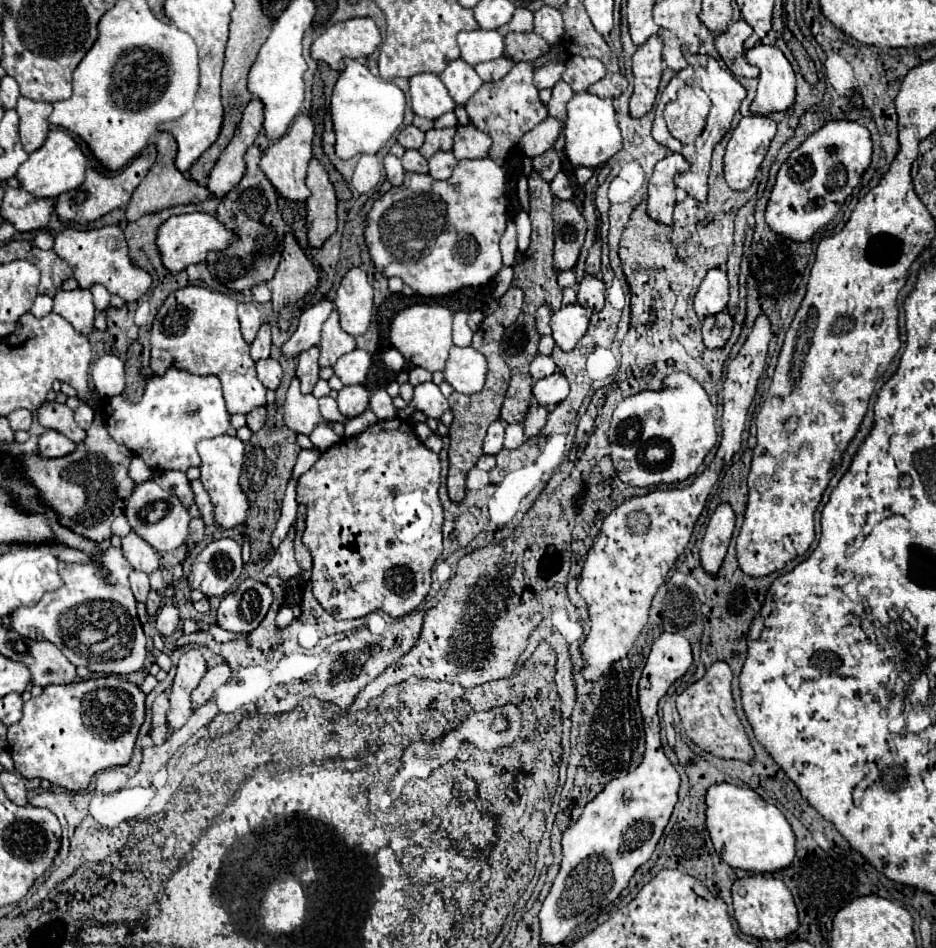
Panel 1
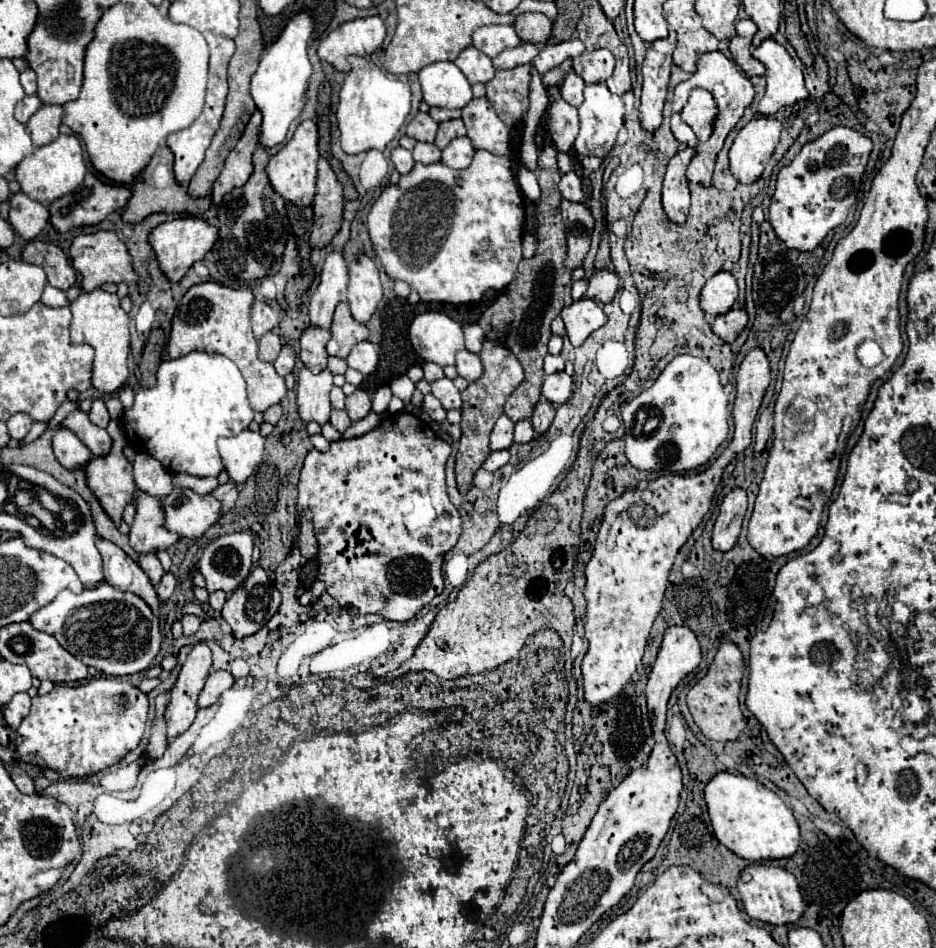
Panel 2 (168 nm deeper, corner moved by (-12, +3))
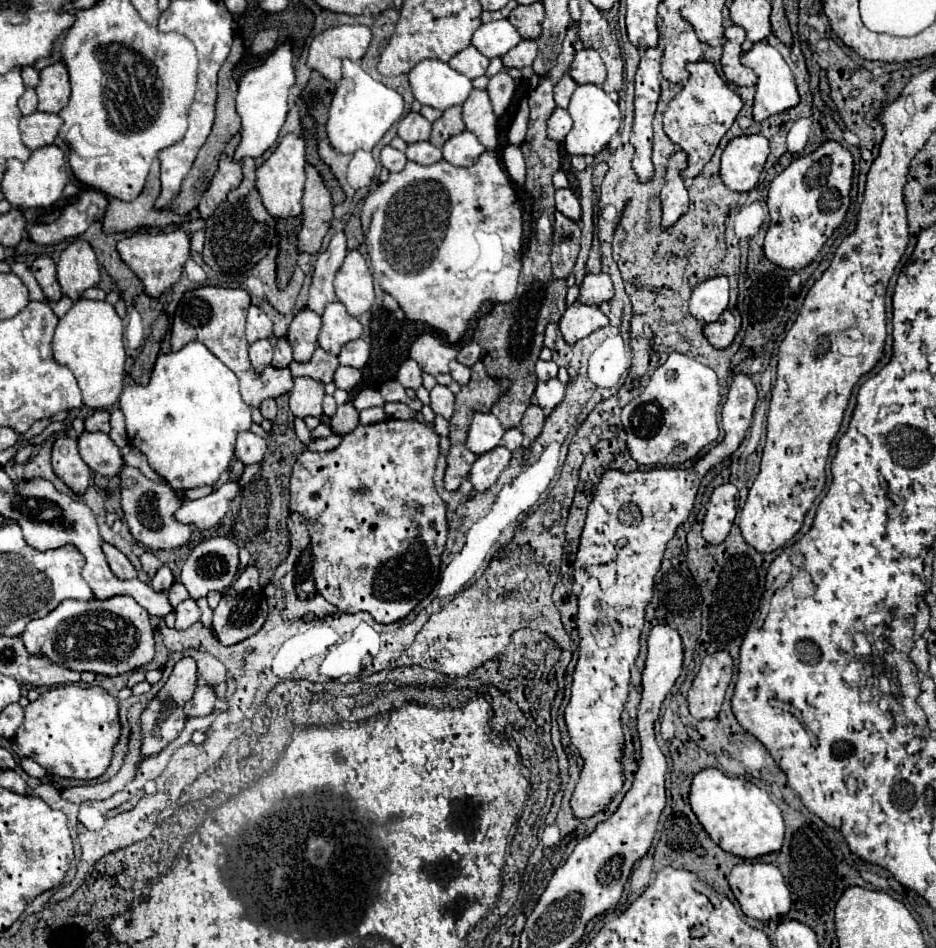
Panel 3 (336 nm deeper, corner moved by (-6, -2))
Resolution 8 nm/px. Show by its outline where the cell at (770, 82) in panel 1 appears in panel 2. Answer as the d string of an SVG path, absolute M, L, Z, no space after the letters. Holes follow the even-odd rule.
M766 39L752 55L766 67L766 95L758 105L762 115L774 115L778 109L808 97L802 69L780 43Z

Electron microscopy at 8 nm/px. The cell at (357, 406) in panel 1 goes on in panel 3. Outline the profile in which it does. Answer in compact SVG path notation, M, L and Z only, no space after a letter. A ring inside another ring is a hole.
M346 402L346 404L340 404L336 414L332 416L332 430L340 436L352 432L356 426L360 424L358 420L358 410L354 408L352 402Z

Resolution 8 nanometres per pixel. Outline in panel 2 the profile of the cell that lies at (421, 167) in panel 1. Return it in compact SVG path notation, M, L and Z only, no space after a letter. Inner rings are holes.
M416 143L412 153L414 153L414 161L420 161L420 163L436 163L440 161L440 155L442 155L442 151L434 143Z

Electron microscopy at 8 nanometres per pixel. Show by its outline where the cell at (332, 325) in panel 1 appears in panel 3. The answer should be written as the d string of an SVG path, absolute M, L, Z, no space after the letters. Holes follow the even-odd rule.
M332 302L326 306L322 314L322 332L318 336L318 344L338 356L342 346L358 340L362 336L362 324L346 314L346 308L342 302Z

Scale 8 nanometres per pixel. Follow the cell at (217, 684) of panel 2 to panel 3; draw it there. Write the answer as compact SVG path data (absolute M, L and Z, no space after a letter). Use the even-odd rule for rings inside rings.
M206 684L194 692L194 698L184 706L184 714L188 718L192 716L208 716L214 710L216 704L216 692L214 686Z

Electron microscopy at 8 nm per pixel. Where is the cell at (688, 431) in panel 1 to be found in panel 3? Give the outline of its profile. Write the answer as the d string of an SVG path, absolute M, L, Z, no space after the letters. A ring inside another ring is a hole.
M670 354L652 374L644 392L622 408L622 426L630 458L640 466L674 466L696 458L708 444L716 444L718 428L718 378L712 368L684 354Z

